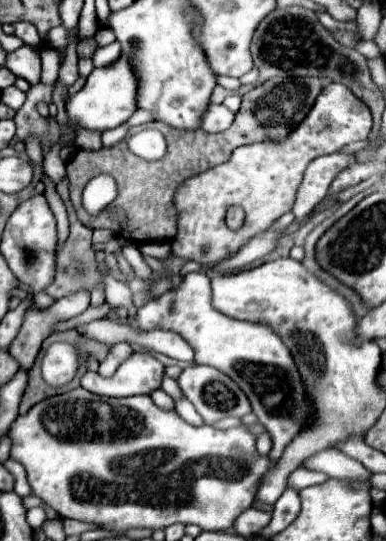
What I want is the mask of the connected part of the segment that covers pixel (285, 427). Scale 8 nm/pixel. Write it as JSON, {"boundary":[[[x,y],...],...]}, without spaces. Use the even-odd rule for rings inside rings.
{"boundary":[[[198,271],[184,275],[178,289],[136,309],[136,323],[140,329],[176,331],[194,347],[194,363],[210,365],[230,375],[230,379],[234,379],[242,391],[246,391],[258,421],[272,435],[272,459],[278,461],[284,447],[298,433],[302,433],[304,427],[308,429],[312,425],[310,421],[314,419],[314,405],[306,397],[306,389],[290,349],[268,325],[238,321],[216,311],[210,305],[210,279],[206,273]]]}

